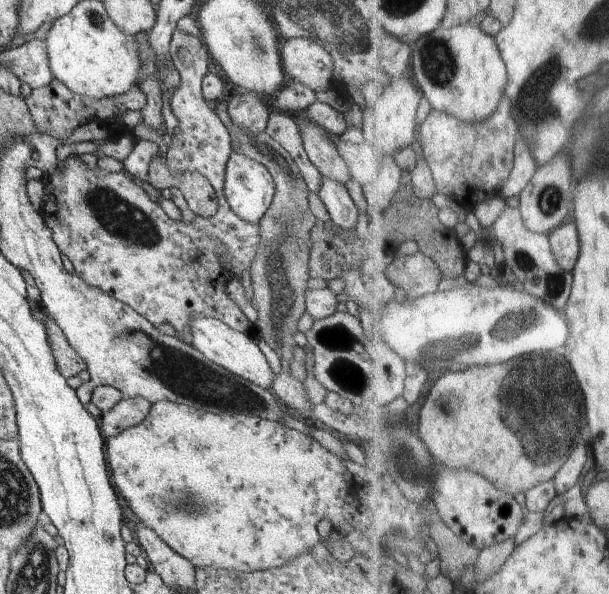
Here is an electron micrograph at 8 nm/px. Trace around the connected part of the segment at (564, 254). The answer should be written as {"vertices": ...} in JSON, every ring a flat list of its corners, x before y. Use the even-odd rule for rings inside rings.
{"vertices":[[568,224,561,227,552,236,556,256,563,264,563,268,575,270,578,260,582,256,582,232,578,224]]}

